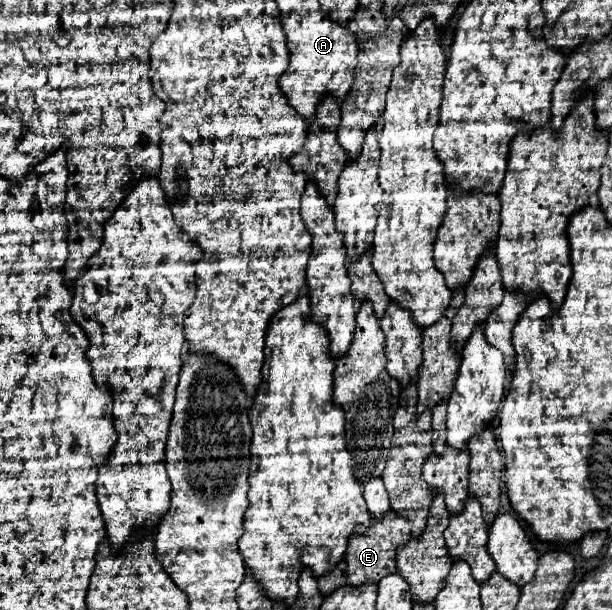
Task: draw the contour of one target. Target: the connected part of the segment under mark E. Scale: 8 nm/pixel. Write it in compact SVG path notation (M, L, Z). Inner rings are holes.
M387 513L383 517L383 521L373 519L367 533L353 533L349 537L349 545L347 545L347 583L349 585L361 585L365 579L371 579L375 583L381 581L381 577L385 577L387 573L395 573L395 551L399 545L405 545L405 541L409 541L411 537L411 525L409 521L405 521L405 517L395 515L395 513Z

